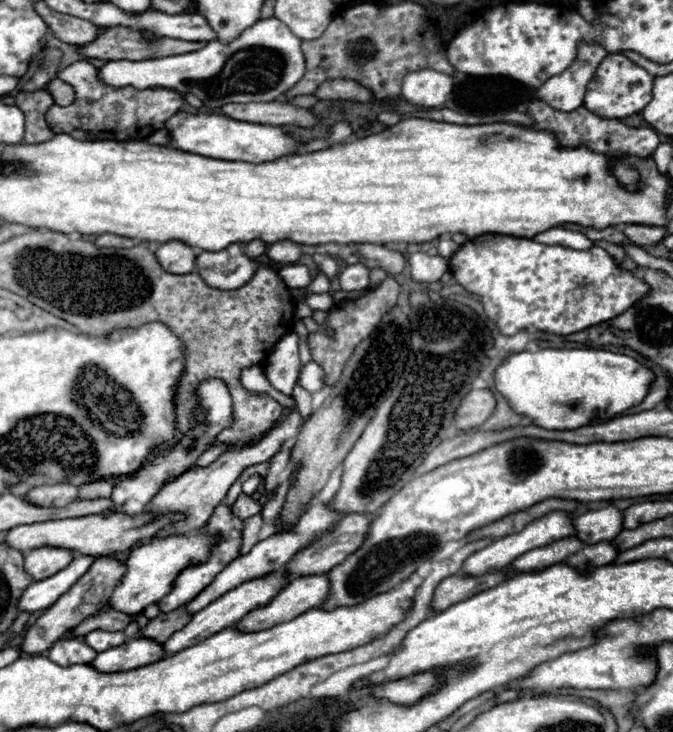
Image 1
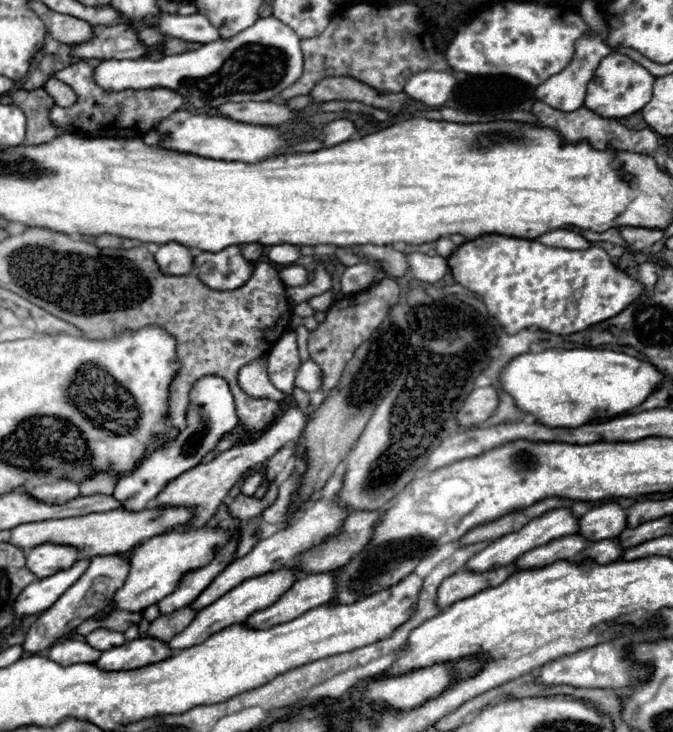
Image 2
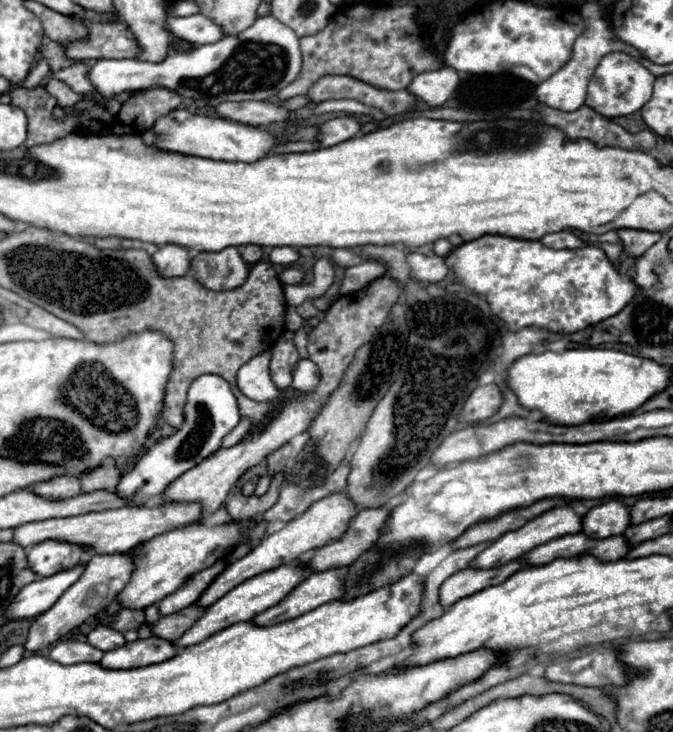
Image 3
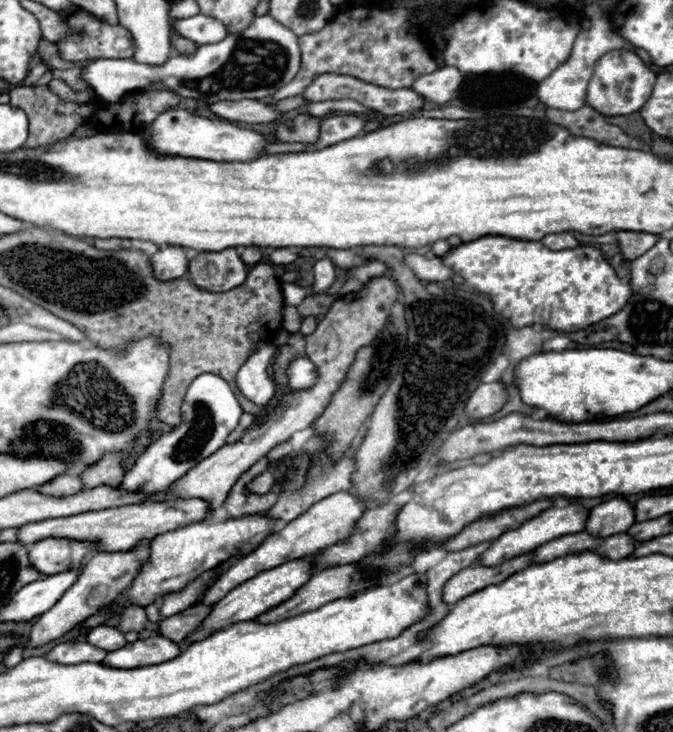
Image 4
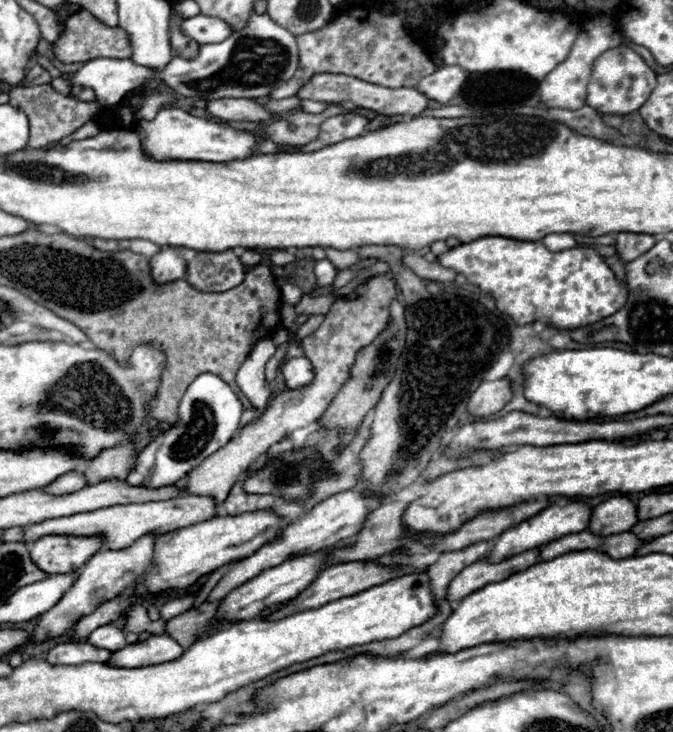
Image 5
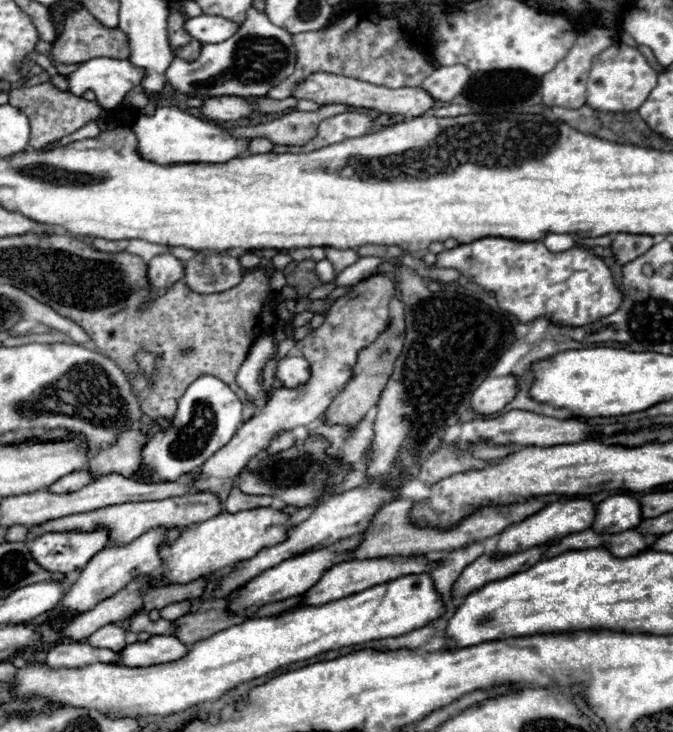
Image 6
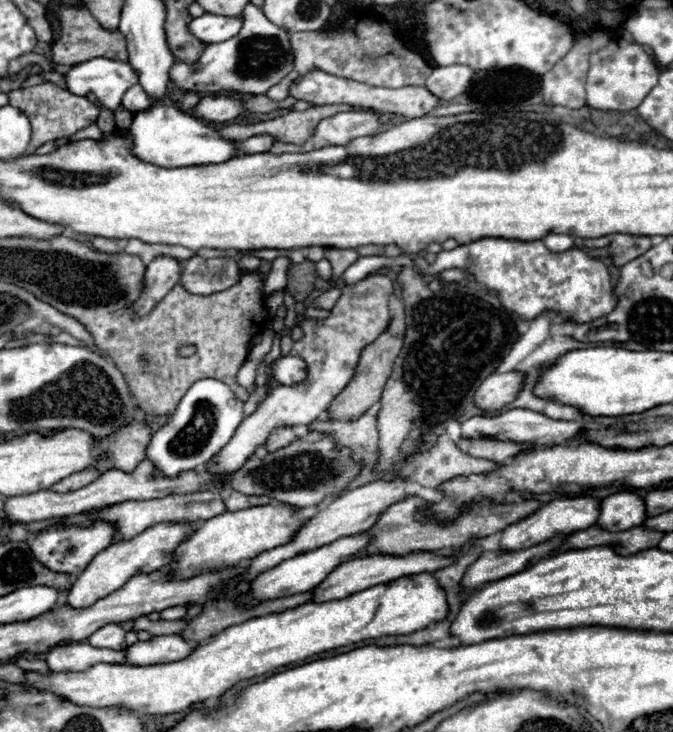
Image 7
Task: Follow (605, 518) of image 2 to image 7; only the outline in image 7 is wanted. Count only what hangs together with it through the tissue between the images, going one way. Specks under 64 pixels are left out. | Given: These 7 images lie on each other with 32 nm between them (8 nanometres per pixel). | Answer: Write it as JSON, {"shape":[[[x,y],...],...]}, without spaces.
{"shape":[[[632,490],[616,492],[602,500],[598,528],[608,528],[608,532],[620,532],[634,526],[640,526],[646,520],[644,500]]]}

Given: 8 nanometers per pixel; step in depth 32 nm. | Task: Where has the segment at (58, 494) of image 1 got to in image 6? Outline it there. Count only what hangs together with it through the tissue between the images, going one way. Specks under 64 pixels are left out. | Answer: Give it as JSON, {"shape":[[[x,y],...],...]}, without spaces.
{"shape":[[[70,472],[68,476],[62,476],[60,480],[56,480],[52,486],[48,486],[50,492],[56,494],[64,494],[64,492],[76,492],[80,488],[84,488],[86,484],[90,484],[92,478],[88,472]]]}

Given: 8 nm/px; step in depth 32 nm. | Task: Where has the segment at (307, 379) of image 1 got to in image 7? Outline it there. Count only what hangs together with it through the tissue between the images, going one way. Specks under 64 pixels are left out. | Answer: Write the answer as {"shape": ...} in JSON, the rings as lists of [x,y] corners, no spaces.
{"shape":[[[284,356],[274,362],[272,374],[274,374],[274,380],[278,380],[280,384],[292,386],[292,384],[298,384],[300,380],[304,380],[304,376],[308,376],[308,370],[306,370],[306,362],[302,358]]]}

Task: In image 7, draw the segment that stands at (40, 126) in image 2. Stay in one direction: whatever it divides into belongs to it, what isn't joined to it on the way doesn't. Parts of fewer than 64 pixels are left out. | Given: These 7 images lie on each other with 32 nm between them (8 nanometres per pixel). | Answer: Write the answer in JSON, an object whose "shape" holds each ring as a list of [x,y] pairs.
{"shape":[[[52,82],[28,86],[28,88],[16,88],[8,96],[10,96],[10,106],[20,108],[28,116],[28,120],[32,124],[32,146],[34,148],[40,148],[46,142],[54,142],[54,140],[76,134],[80,128],[86,128],[88,124],[96,122],[96,118],[100,114],[100,108],[96,104],[92,104],[84,96],[76,96],[76,94],[68,92],[66,88],[60,88]]]}

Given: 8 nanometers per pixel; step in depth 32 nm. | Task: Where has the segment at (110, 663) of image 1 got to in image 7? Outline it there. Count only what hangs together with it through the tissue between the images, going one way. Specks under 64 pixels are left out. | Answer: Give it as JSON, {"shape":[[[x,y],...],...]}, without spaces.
{"shape":[[[174,634],[174,636],[152,636],[148,642],[136,642],[128,646],[126,652],[128,652],[126,664],[150,666],[182,660],[192,652],[192,646],[184,642],[184,638]]]}

